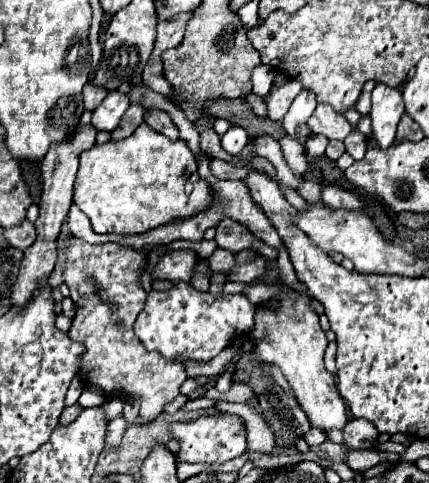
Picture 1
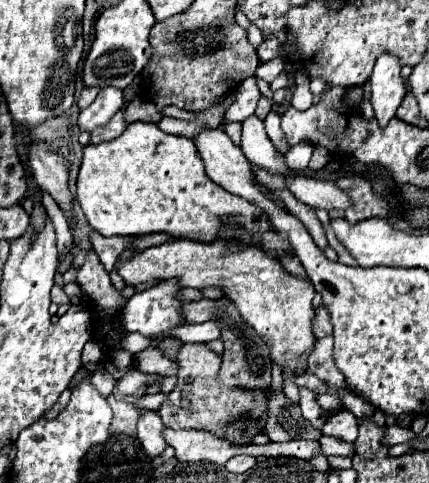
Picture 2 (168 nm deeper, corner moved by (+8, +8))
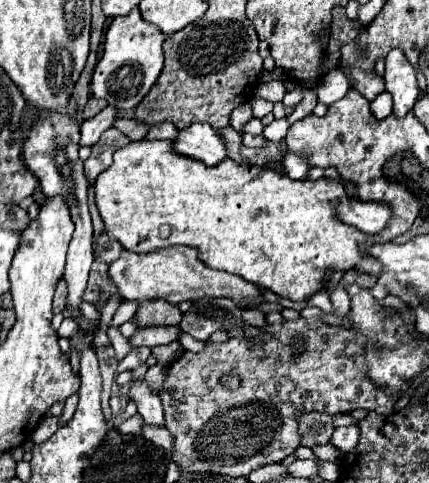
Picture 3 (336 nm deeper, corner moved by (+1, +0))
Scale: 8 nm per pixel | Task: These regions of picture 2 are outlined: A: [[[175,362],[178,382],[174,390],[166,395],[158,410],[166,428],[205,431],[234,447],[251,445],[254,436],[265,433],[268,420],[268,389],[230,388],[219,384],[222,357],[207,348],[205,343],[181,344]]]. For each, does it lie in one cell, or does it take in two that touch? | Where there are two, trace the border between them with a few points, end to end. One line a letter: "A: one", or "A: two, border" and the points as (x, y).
A: one

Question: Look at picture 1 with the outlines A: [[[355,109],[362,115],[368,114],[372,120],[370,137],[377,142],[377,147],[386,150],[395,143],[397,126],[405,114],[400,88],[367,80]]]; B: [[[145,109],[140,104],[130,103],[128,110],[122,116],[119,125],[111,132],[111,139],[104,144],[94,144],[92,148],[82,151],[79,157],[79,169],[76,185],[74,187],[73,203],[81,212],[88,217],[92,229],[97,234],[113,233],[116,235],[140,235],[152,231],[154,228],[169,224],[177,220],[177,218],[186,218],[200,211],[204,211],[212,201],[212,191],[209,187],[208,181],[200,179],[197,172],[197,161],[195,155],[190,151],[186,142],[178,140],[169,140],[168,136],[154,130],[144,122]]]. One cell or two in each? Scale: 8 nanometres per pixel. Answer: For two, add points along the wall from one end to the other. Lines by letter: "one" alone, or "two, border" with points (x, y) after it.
A: two, border (378, 83), (370, 92), (370, 109), (366, 113)
B: two, border (143, 122), (129, 135), (121, 139), (110, 139)

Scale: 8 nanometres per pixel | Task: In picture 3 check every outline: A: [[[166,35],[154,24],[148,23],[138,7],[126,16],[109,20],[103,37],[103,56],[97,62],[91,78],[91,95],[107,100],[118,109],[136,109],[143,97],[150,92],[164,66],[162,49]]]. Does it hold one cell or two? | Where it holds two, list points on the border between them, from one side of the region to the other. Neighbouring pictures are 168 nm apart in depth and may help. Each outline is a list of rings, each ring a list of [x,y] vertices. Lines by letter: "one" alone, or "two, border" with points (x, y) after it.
A: one

